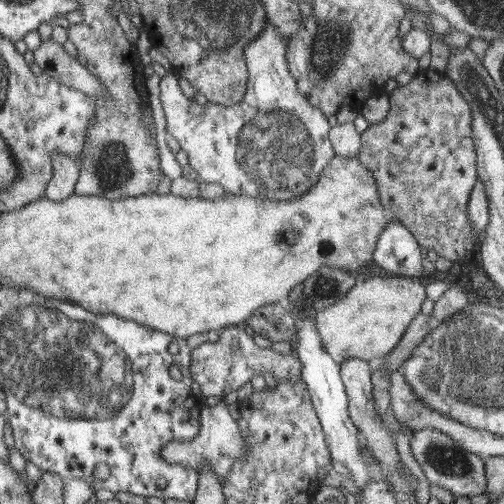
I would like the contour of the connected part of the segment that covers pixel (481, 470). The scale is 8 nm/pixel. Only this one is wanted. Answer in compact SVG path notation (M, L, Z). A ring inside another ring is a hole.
M432 427L416 429L411 435L410 446L416 462L421 466L430 483L450 490L453 495L472 497L486 493L487 478L484 458L479 454L468 452L447 434Z

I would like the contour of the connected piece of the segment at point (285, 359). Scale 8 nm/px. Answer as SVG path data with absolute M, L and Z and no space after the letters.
M230 326L222 328L221 338L216 342L202 342L194 347L191 354L190 374L194 382L200 385L200 390L208 396L221 395L225 397L229 392L248 384L254 374L264 376L272 373L274 380L292 382L302 380L302 364L296 355L279 354L273 349L258 347L253 336L244 331L243 326Z

